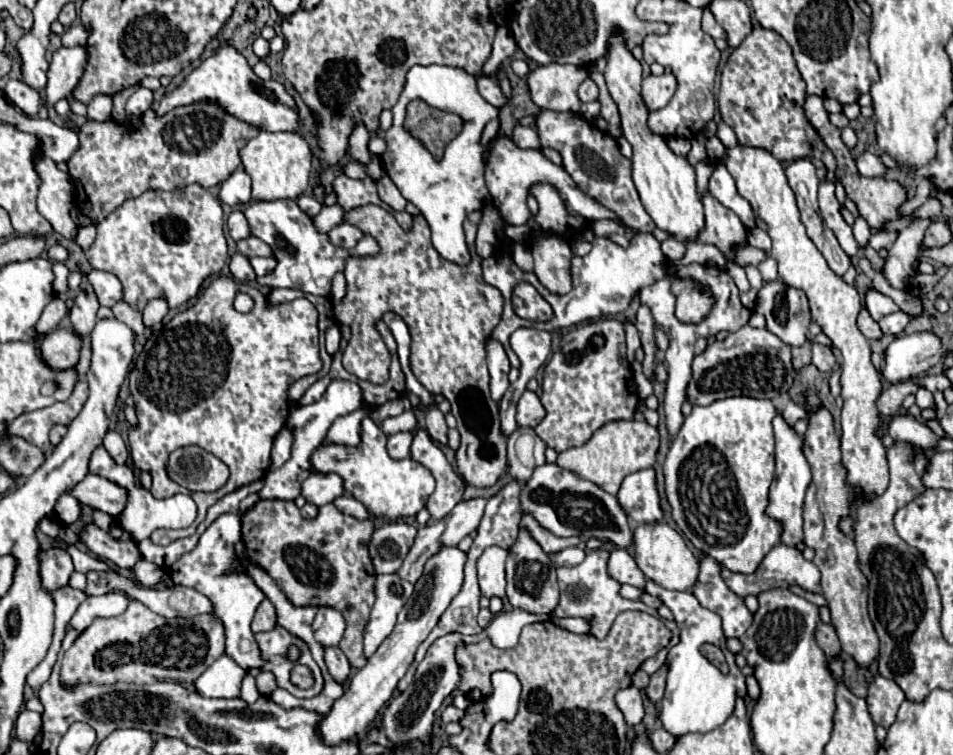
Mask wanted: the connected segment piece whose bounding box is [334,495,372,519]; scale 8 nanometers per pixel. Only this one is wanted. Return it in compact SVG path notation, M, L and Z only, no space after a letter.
M342 495L342 497L338 497L338 499L334 501L334 505L336 505L342 513L352 515L352 517L356 517L356 519L372 519L370 511L368 511L360 501L356 501L356 499L350 497L350 495Z

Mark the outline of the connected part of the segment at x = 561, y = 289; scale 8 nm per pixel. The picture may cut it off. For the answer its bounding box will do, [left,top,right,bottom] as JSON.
[530,235,572,293]

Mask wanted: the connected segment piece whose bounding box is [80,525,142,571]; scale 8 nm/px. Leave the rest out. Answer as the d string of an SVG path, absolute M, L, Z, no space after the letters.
M86 525L80 539L92 553L96 553L102 559L108 559L114 565L128 569L128 571L132 571L134 565L142 559L136 541L130 539L128 535L124 539L114 539L106 531L98 529L96 525Z

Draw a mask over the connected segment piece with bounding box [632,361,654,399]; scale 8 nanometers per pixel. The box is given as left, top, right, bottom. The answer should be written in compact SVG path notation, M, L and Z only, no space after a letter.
M634 361L634 363L632 363L632 369L634 369L636 385L638 385L638 395L640 395L640 399L646 399L648 395L652 395L652 393L654 393L654 385L652 385L652 381L650 381L650 379L646 379L646 377L644 377L644 373L642 373L642 365L640 365L638 361Z

